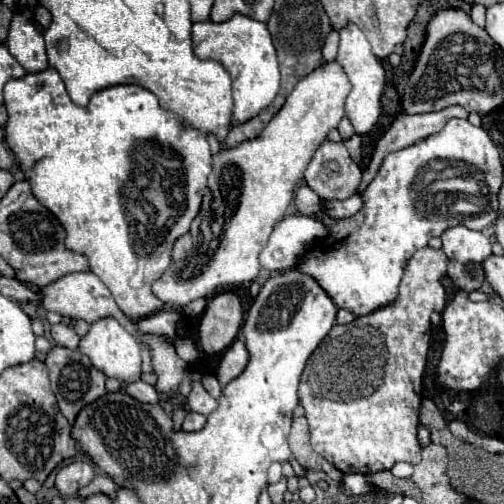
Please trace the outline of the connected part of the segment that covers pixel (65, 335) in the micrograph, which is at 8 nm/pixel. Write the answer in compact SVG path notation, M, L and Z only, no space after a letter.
M67 324L51 326L51 336L59 346L65 346L65 348L77 348L77 344L79 344L77 332Z

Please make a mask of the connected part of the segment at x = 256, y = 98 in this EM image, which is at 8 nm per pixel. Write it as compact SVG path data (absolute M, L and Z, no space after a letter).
M233 14L233 18L225 22L195 22L193 24L193 48L199 58L219 60L231 74L233 80L233 98L235 110L233 120L241 124L253 116L257 116L263 108L267 108L279 92L281 72L275 54L275 46L267 26L259 20L253 20L243 14Z

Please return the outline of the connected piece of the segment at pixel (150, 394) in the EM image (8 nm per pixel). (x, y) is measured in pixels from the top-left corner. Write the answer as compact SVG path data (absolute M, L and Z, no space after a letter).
M143 380L131 382L131 384L127 386L127 394L133 396L133 398L137 398L139 402L147 402L147 404L157 404L157 402L159 402L157 390L155 390L151 384L143 382Z

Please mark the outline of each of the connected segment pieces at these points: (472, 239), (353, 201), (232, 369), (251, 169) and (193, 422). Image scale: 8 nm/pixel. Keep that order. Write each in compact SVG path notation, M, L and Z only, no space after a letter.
M453 226L441 234L443 252L447 258L459 262L483 262L491 254L491 242L487 234L469 230L467 226Z
M353 194L351 198L347 198L343 202L339 202L339 200L327 202L327 206L329 206L329 216L331 218L351 218L361 210L363 200L361 200L359 194Z
M235 340L225 352L223 352L223 358L219 362L219 368L215 372L217 380L221 382L221 386L229 384L233 378L237 378L243 368L247 366L247 350L245 350L245 344L241 340Z
M337 60L323 62L309 76L301 78L295 90L287 96L283 108L273 116L273 120L263 128L263 132L257 138L245 140L235 148L221 150L213 156L209 188L203 196L201 210L191 224L193 250L187 254L185 260L171 262L171 266L163 272L163 278L159 278L153 284L153 294L159 300L179 308L189 304L191 300L211 296L221 286L241 286L245 282L255 280L255 276L259 274L257 256L267 246L273 226L281 222L287 206L293 202L297 182L303 180L303 172L311 162L315 150L327 140L327 132L337 128L339 122L345 118L345 98L349 90L351 82L341 64Z
M189 412L189 414L185 416L185 420L183 420L183 430L185 430L185 432L197 432L197 430L201 430L201 428L205 426L205 422L207 422L207 418L205 418L203 414Z

